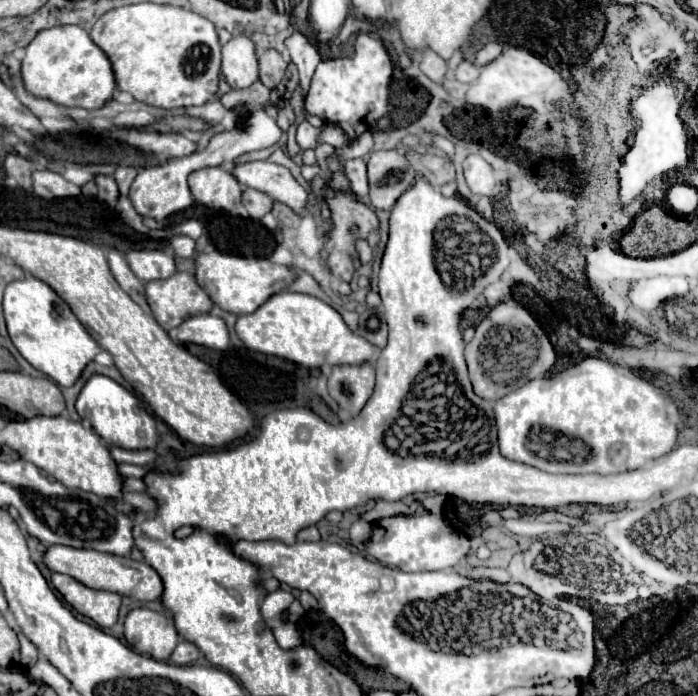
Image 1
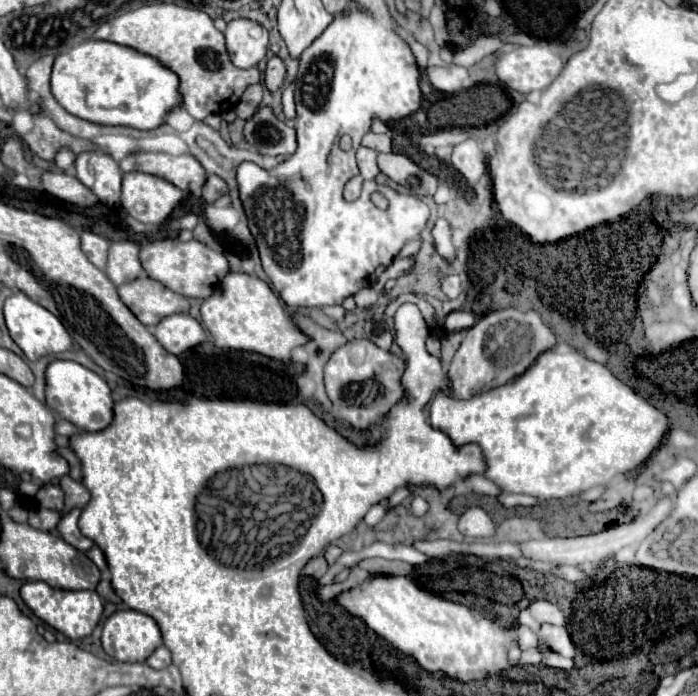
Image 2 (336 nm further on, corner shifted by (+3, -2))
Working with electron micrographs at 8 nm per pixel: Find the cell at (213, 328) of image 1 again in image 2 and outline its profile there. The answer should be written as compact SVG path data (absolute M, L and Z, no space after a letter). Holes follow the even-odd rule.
M185 313L169 315L167 319L163 319L155 327L155 337L173 355L179 355L207 339L201 323Z

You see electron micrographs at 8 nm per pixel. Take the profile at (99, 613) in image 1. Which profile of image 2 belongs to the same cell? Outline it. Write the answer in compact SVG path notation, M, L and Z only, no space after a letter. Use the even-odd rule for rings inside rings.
M27 581L21 587L21 597L41 621L67 635L71 641L91 635L103 615L103 601L97 595L97 591L57 591L43 581L31 581L31 583Z

